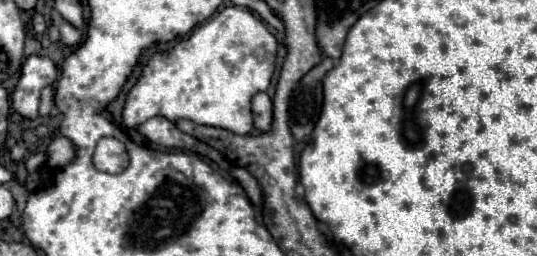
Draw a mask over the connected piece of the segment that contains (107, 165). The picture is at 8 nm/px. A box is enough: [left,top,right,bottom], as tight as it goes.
[94,138,128,174]

